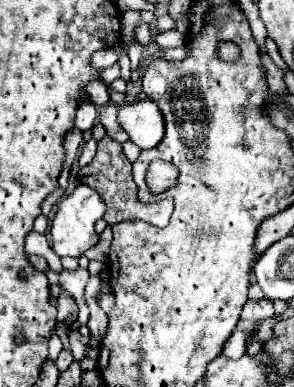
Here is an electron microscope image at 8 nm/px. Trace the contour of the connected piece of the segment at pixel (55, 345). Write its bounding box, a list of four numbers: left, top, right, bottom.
[48,314,63,361]

